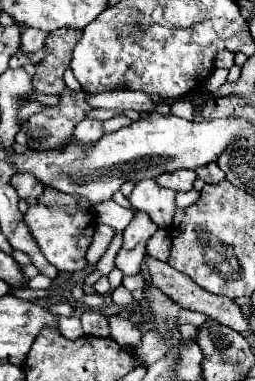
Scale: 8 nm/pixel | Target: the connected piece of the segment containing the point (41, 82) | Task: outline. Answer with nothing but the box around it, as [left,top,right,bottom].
[33,28,81,96]

